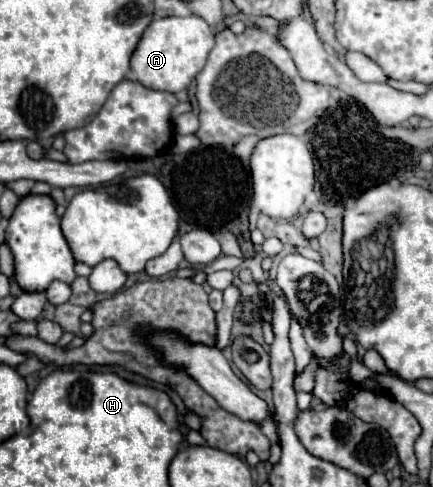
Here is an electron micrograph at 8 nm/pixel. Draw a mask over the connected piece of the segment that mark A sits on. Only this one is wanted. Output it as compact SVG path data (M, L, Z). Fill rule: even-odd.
M168 16L150 22L142 34L134 54L132 72L140 84L146 88L156 88L164 92L180 92L188 88L194 76L202 70L208 52L214 46L214 30L200 16Z

